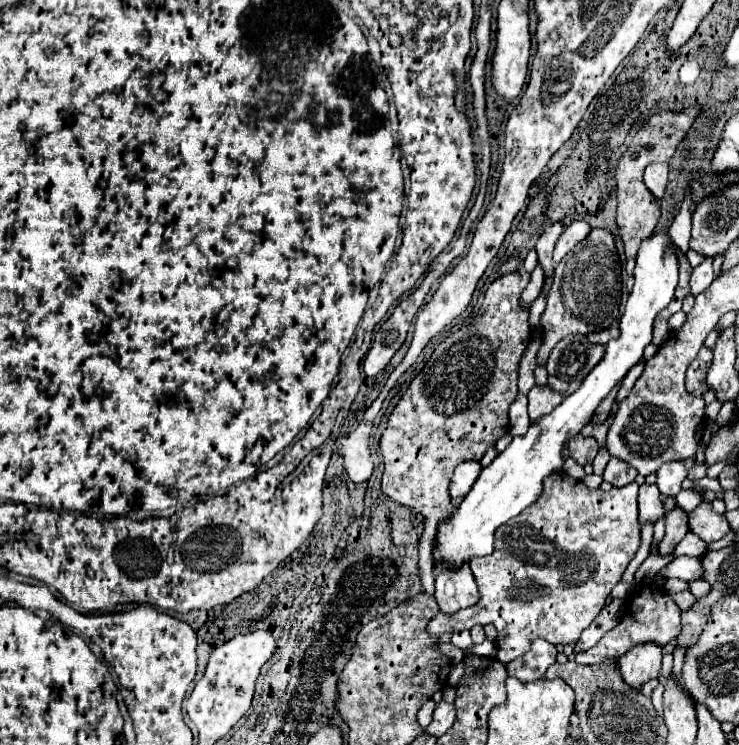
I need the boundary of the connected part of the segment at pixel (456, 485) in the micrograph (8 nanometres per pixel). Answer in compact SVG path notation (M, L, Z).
M464 461L456 467L454 477L450 481L450 495L454 501L464 499L464 495L468 493L468 487L472 487L472 483L476 483L476 475L480 475L482 465L478 461Z

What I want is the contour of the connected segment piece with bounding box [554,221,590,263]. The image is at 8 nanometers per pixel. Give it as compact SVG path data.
M574 221L574 223L570 223L570 225L562 231L562 235L560 235L558 243L556 243L554 263L560 263L560 259L562 259L576 243L580 243L580 241L588 235L588 231L590 231L590 225L588 225L586 221Z

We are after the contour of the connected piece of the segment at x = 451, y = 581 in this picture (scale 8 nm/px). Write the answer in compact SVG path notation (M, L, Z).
M466 563L464 567L460 567L460 571L444 571L444 567L440 567L440 573L436 575L434 597L438 601L438 607L446 613L454 613L458 609L476 605L480 593L470 565Z

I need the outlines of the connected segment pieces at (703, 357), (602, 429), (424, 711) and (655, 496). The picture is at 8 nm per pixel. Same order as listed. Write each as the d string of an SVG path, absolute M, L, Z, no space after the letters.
M706 345L700 349L698 357L692 361L692 365L688 367L686 371L686 389L696 395L696 397L702 397L706 391L708 391L708 385L706 385L706 371L712 363L712 349L708 349Z
M615 415L600 424L589 423L584 429L582 429L581 434L585 437L594 437L598 441L599 448L602 448L605 446L606 435L614 416Z
M432 699L426 701L426 703L420 707L420 711L418 711L418 723L420 723L422 729L426 729L426 727L432 723L432 711L434 711L434 707L436 707L436 703L434 703Z
M642 485L638 493L638 509L640 509L640 527L646 523L656 523L664 517L664 505L660 501L660 491L656 485Z

